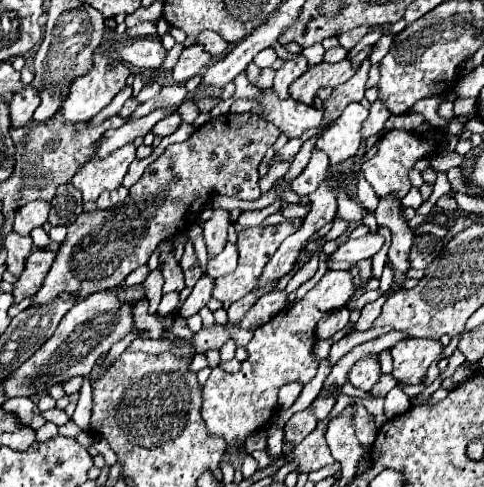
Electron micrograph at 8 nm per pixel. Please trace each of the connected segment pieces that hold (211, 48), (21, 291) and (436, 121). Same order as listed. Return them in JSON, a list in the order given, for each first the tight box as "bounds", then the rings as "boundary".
[{"bounds":[198,31,230,57],"boundary":[[[202,31],[202,33],[198,35],[198,43],[204,43],[206,51],[212,53],[214,57],[224,55],[224,53],[228,51],[228,47],[230,47],[218,33],[212,33],[212,31]]]},{"bounds":[14,249,56,303],"boundary":[[[36,249],[32,251],[32,255],[26,259],[26,269],[20,275],[18,283],[14,285],[14,303],[20,303],[26,297],[32,297],[40,287],[44,277],[48,275],[52,263],[56,259],[54,251],[46,251],[46,249]]]},{"bounds":[404,97,448,127],"boundary":[[[428,97],[428,99],[422,99],[422,101],[414,103],[412,109],[406,111],[404,115],[420,113],[420,115],[430,123],[430,125],[434,125],[434,127],[444,127],[446,121],[444,121],[442,117],[438,117],[438,113],[436,113],[436,111],[438,111],[438,103],[440,103],[442,99],[448,99],[448,97]]]}]

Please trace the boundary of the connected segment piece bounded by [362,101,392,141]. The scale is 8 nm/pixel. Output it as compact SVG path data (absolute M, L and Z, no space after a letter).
M374 101L374 103L370 105L370 115L368 115L368 119L364 121L364 125L362 125L362 139L366 141L368 137L372 137L372 135L376 135L378 131L382 131L382 127L384 127L384 123L386 123L386 119L388 119L390 115L392 115L392 113L384 107L384 103Z

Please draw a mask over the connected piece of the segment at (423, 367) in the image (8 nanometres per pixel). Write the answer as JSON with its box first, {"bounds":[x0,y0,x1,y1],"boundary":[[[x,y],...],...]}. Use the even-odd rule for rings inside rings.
{"bounds":[392,339,444,385],"boundary":[[[404,339],[392,347],[394,371],[398,381],[418,385],[426,375],[428,367],[442,355],[444,347],[440,341],[432,339]]]}

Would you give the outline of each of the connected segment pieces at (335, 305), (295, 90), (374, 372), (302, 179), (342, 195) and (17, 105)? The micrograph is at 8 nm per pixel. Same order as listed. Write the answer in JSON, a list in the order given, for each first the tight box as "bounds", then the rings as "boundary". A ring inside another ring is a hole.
[{"bounds":[202,271,354,469],"boundary":[[[326,271],[318,285],[306,293],[302,301],[284,309],[272,321],[253,332],[248,343],[248,359],[242,363],[238,373],[226,373],[220,367],[214,367],[206,385],[204,385],[204,407],[202,419],[210,435],[226,439],[224,457],[230,459],[234,469],[240,469],[242,459],[248,455],[244,441],[250,433],[264,427],[276,411],[276,399],[282,385],[300,381],[308,383],[318,369],[314,357],[314,329],[320,317],[328,311],[342,309],[354,295],[354,277],[350,271]]]},{"bounds":[290,59,356,105],"boundary":[[[348,59],[340,63],[320,63],[310,67],[300,79],[296,79],[290,87],[292,99],[304,103],[304,105],[314,105],[314,99],[318,97],[318,91],[322,87],[338,87],[344,81],[348,81],[356,69],[350,65]]]},{"bounds":[348,355,382,391],"boundary":[[[368,355],[368,357],[360,359],[358,363],[354,363],[348,379],[356,389],[370,391],[378,383],[380,375],[382,375],[382,371],[380,371],[380,363],[378,363],[376,355]]]},{"bounds":[288,149,329,197],"boundary":[[[313,149],[310,162],[302,171],[302,175],[298,175],[292,183],[288,183],[288,187],[292,191],[296,191],[300,197],[309,196],[310,193],[316,191],[318,183],[324,183],[324,179],[328,179],[329,158],[322,153]],[[320,161],[320,163],[314,163]],[[310,167],[318,167],[320,169],[310,169]]]},{"bounds":[336,191,366,225],"boundary":[[[336,191],[336,199],[338,199],[338,219],[342,219],[342,221],[346,221],[346,223],[350,223],[350,225],[358,225],[362,219],[364,219],[364,215],[366,215],[366,209],[364,207],[360,207],[360,205],[356,205],[348,195],[346,195],[346,191]]]},{"bounds":[10,85,40,127],"boundary":[[[26,85],[22,95],[14,95],[12,103],[10,103],[10,121],[12,127],[24,127],[26,121],[32,119],[34,109],[40,105],[38,99],[38,91],[32,85]]]}]

